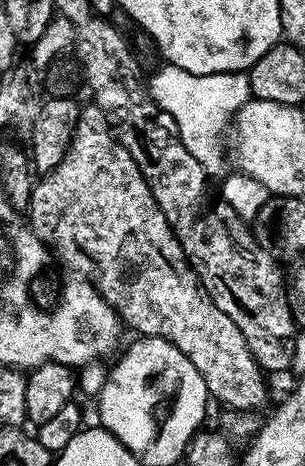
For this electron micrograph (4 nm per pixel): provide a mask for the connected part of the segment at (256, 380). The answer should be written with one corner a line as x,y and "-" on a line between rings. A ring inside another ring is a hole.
89,103
82,108
81,119
77,124
73,142
63,159
63,163
59,163
59,167
55,167
51,172
44,174
34,184
33,198
29,201
29,208
27,210
27,221
37,237
45,242
68,268
72,269
74,273
79,273
88,279
93,284
93,288
98,289
102,293
106,303
113,307
113,310
117,312
122,322
128,328
130,325
134,329
134,334
142,337
162,337
164,341
170,341
172,345
179,347
179,351
183,351
183,355
187,355
187,359
191,359
191,363
195,363
195,367
203,375
203,383
207,383
209,396
214,402
222,401
225,404
223,406
228,407
230,410
260,411
259,409
264,407
266,374
248,349
248,343
244,341
239,327
209,298
209,294
206,293
205,286
202,285
200,277
198,277
195,270
193,270
193,266
186,259
179,239
171,231
171,227
167,223
163,211
159,211
159,203
155,203
155,199
151,195
151,187
147,187
147,179
143,179
143,175
139,171
139,167
129,153
129,150
117,140
116,133
109,126
107,115
99,106

